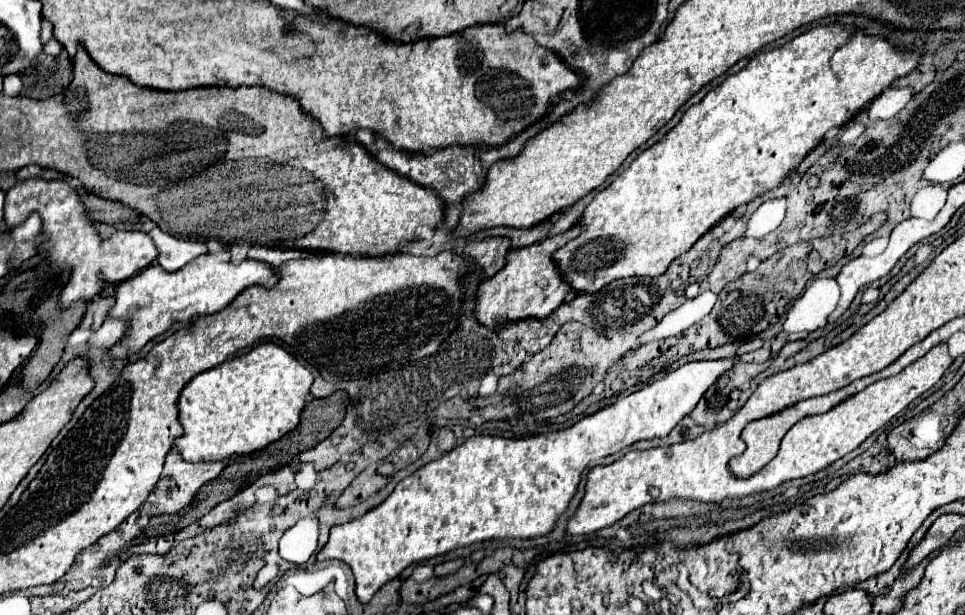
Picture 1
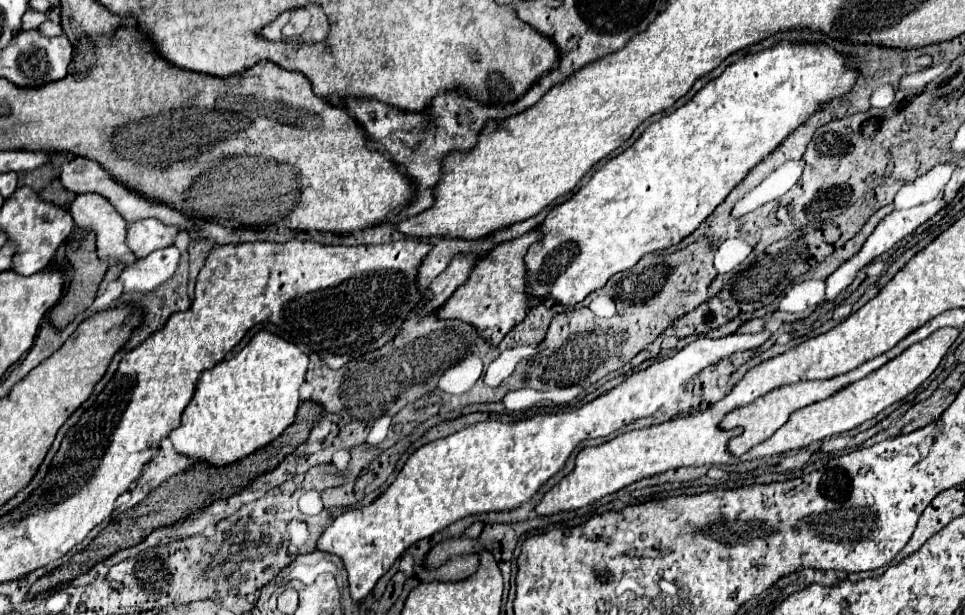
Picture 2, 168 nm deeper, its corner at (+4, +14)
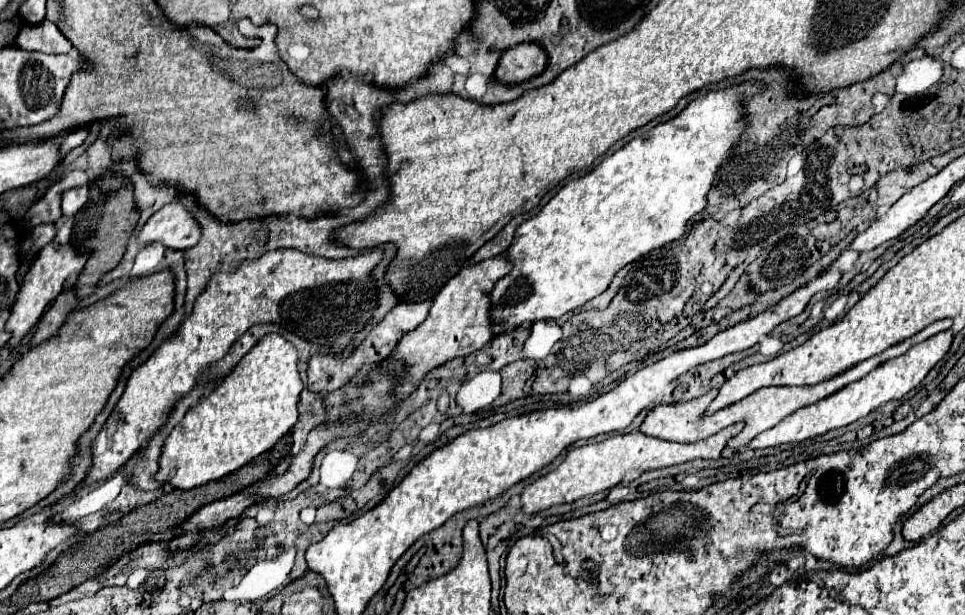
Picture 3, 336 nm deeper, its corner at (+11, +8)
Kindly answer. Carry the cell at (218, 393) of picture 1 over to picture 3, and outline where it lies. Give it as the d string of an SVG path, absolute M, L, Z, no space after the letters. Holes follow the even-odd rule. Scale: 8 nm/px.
M265 334L253 348L247 352L241 362L231 370L231 374L197 406L191 406L183 420L171 430L165 440L163 454L159 460L159 482L169 482L173 488L191 490L195 486L219 480L229 472L241 468L249 460L257 458L269 450L283 434L287 434L297 422L297 402L303 390L299 372L297 372L297 350L279 334Z

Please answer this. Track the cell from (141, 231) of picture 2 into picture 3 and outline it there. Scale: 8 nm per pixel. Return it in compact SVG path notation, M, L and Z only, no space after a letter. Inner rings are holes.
M171 202L145 222L137 234L137 242L143 246L161 242L165 248L187 250L199 242L199 236L201 230L195 218L183 208L181 202Z

